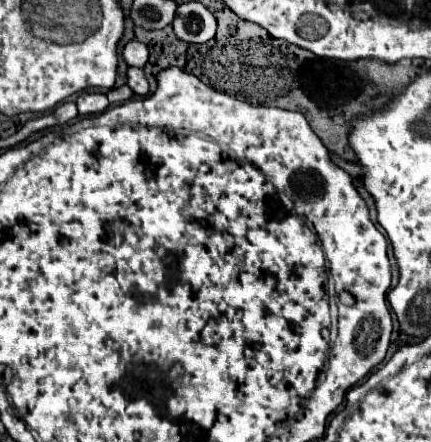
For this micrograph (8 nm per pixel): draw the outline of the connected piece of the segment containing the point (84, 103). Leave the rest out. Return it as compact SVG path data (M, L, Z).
M83 92L77 98L77 108L81 116L95 116L101 114L109 106L109 100L103 92Z

